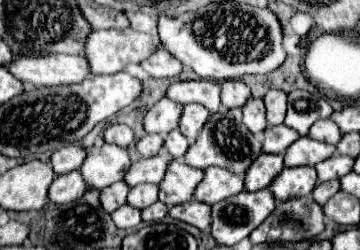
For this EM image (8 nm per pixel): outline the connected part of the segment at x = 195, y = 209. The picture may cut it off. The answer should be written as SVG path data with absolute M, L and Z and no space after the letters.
M189 200L183 204L175 204L169 208L169 216L183 220L199 230L205 230L211 224L211 206L197 202L197 200Z

